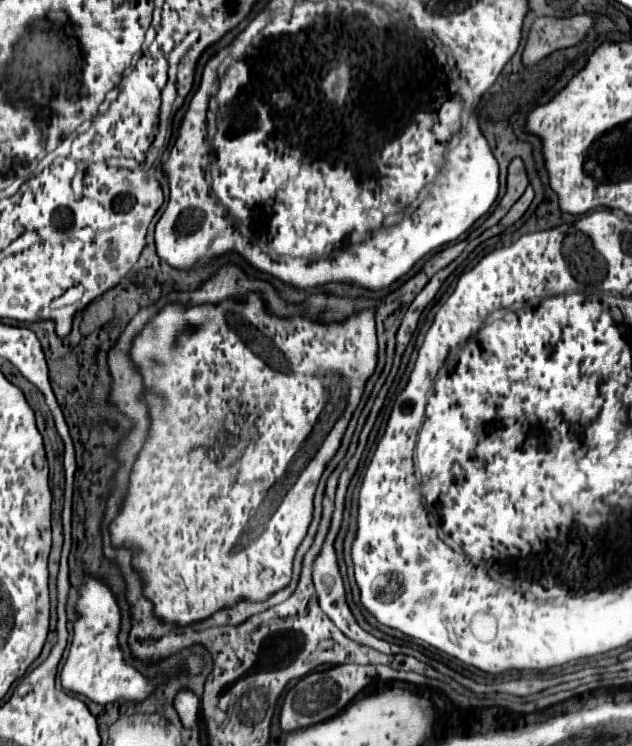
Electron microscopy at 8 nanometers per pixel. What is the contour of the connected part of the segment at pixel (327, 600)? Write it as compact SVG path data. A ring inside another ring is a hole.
M331 531L331 535L327 537L327 541L325 541L325 545L323 545L323 551L319 553L319 557L317 557L317 561L315 561L315 567L313 567L313 583L315 583L315 589L317 589L317 597L319 597L321 609L333 619L333 623L335 623L343 633L351 633L353 639L361 641L363 645L373 647L373 649L379 649L379 651L383 651L383 653L409 653L409 655L415 655L417 659L423 659L425 663L429 663L427 657L423 657L421 653L411 651L409 647L401 647L401 645L395 645L395 643L387 643L387 641L383 641L383 639L377 639L375 635L371 635L371 633L367 633L365 629L359 627L359 623L355 621L355 617L353 617L353 613L351 613L351 609L349 609L349 605L347 605L345 587L343 587L343 579L341 579L341 573L339 573L339 565L337 565L333 541L335 541L335 531Z

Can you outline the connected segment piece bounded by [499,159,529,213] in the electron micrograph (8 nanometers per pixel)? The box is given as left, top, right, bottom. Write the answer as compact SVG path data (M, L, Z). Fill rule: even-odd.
M513 159L511 165L509 165L509 171L507 171L507 191L505 191L505 195L503 195L501 203L499 203L499 209L505 205L505 213L507 213L511 209L511 205L523 195L527 185L529 185L529 181L527 181L523 161Z

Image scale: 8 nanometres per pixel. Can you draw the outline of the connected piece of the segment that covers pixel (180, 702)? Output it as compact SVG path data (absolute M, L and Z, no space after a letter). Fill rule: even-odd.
M181 689L173 699L173 707L185 727L195 727L199 713L199 697L193 691Z

